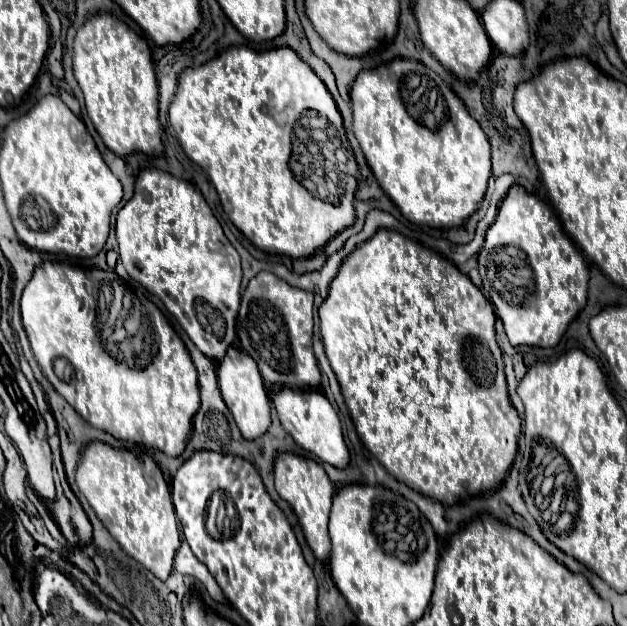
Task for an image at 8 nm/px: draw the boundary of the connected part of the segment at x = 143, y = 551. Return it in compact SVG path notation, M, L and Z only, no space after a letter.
M94 441L82 453L76 483L114 541L158 579L168 579L174 569L174 551L180 547L180 529L170 499L170 487L160 467L158 481L156 477L144 477L142 461L132 451Z

